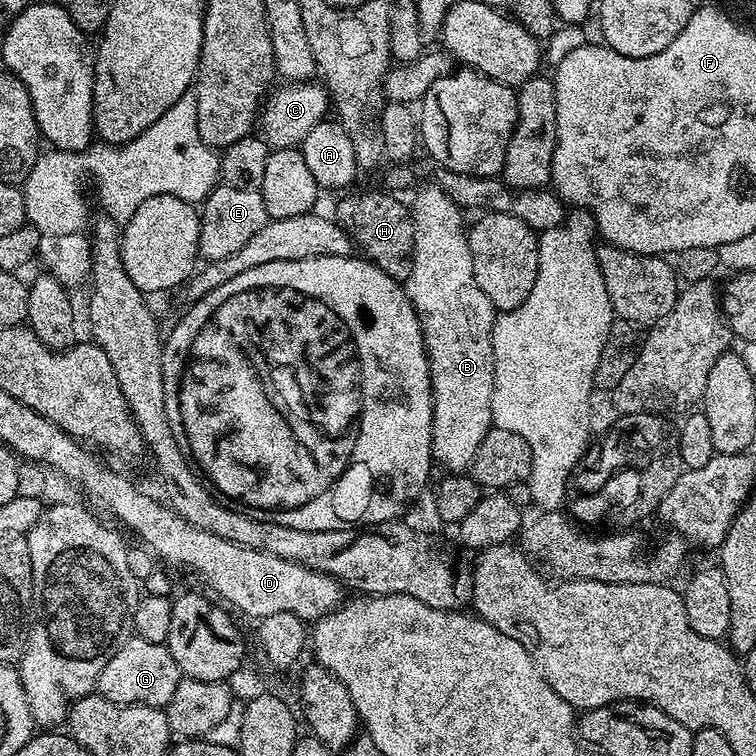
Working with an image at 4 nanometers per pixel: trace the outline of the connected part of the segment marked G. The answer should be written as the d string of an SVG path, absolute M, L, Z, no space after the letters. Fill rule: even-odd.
M133 638L121 646L118 654L106 662L106 666L102 666L102 674L98 674L96 679L95 691L110 702L145 704L151 708L165 709L181 678L178 662L174 662L167 644Z

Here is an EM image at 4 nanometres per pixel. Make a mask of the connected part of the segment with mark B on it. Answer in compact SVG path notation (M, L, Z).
M439 185L422 187L410 200L411 221L414 222L414 244L411 274L406 281L408 299L419 314L424 335L424 349L428 351L428 369L432 379L432 459L452 474L471 469L474 454L482 438L486 438L492 422L492 323L497 313L474 278L473 256L469 248L467 225L463 211Z

